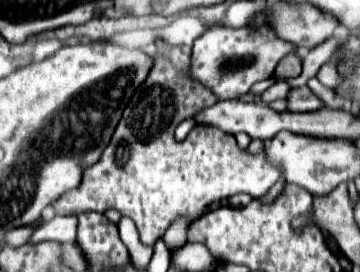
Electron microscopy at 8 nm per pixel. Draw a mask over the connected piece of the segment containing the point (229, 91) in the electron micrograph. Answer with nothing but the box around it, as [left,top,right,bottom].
[191,24,295,100]

